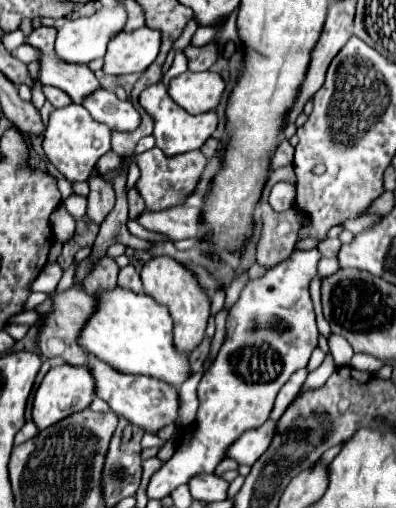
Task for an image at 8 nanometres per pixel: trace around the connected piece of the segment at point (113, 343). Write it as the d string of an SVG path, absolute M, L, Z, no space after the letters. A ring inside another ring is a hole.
M120 287L102 293L98 303L96 313L90 317L78 339L84 349L114 369L120 369L120 373L148 373L148 377L168 381L168 385L176 387L192 375L190 357L180 353L172 341L174 321L164 305L144 293L132 293Z

